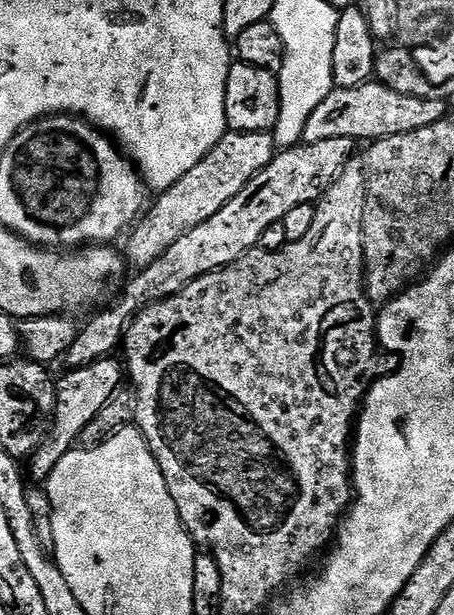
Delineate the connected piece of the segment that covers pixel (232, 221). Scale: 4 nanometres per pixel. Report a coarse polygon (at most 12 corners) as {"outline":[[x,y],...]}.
{"outline":[[353,139],[276,152],[217,215],[138,270],[79,330],[66,364],[112,356],[140,309],[241,259],[315,205]]}

